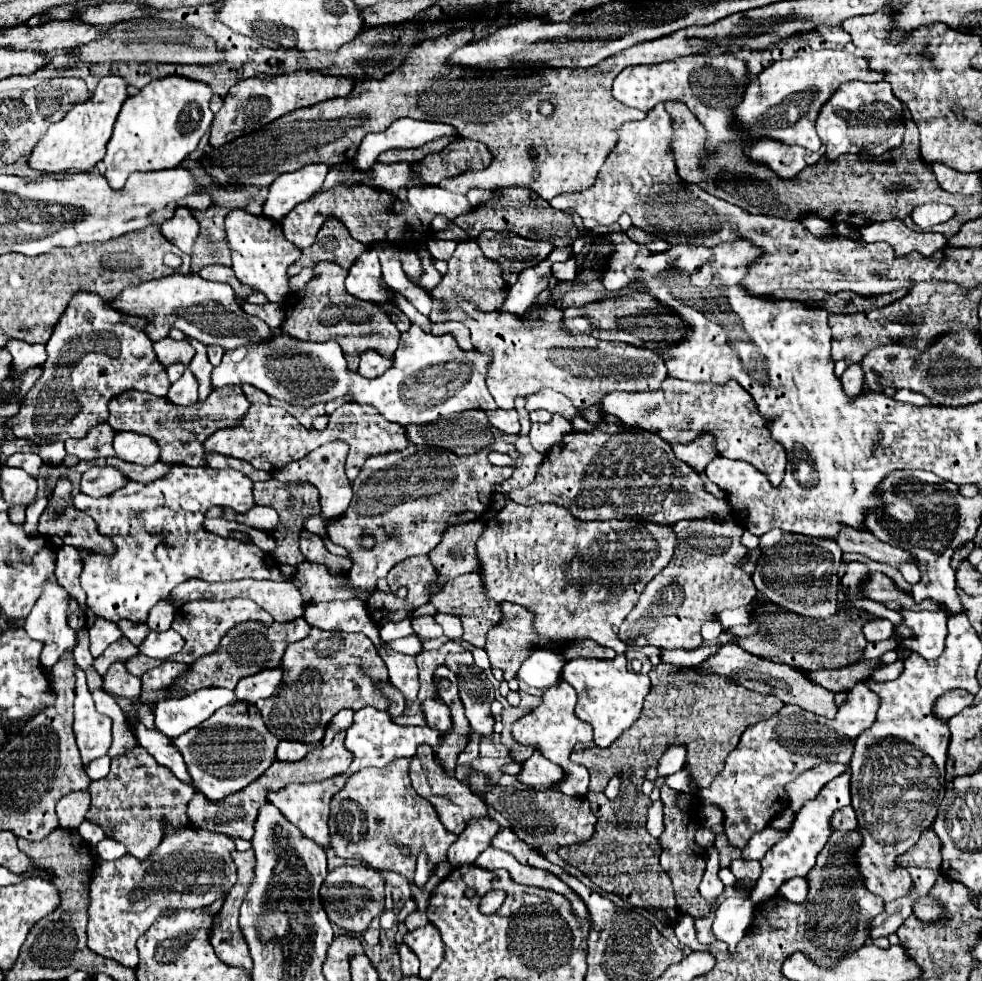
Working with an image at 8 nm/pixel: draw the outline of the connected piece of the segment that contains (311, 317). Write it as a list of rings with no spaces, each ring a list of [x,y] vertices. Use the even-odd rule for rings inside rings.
[[[319,263],[315,267],[315,279],[311,279],[305,289],[291,293],[285,299],[285,321],[281,329],[299,341],[337,341],[343,349],[349,371],[357,371],[359,355],[367,349],[393,357],[399,343],[399,331],[379,307],[353,299],[353,295],[345,291],[345,275],[347,271],[335,263]]]

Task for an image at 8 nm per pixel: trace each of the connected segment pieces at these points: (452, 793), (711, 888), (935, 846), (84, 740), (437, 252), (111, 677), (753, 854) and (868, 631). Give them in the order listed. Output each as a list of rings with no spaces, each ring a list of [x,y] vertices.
[[[429,745],[417,747],[417,755],[411,759],[411,765],[409,765],[409,779],[411,779],[413,789],[437,809],[441,823],[451,833],[457,833],[457,829],[465,829],[465,825],[471,821],[471,817],[487,815],[485,803],[481,799],[477,799],[475,795],[471,795],[471,789],[467,785],[463,785],[459,779],[445,773],[445,769],[433,757],[433,749]]]
[[[714,846],[707,850],[706,862],[706,871],[699,886],[699,893],[705,899],[713,899],[719,897],[724,888],[717,876],[719,853]]]
[[[929,829],[921,835],[921,839],[905,853],[901,859],[897,859],[901,867],[929,867],[929,869],[939,869],[941,867],[941,853],[939,853],[939,839],[935,833]]]
[[[77,669],[77,687],[75,687],[75,723],[73,733],[77,747],[81,751],[83,763],[89,763],[97,757],[103,757],[111,747],[111,719],[97,713],[93,697],[87,689],[85,673]]]
[[[431,237],[427,241],[427,247],[431,251],[431,255],[435,259],[441,259],[441,261],[447,261],[451,257],[451,253],[455,251],[455,243],[453,241],[445,241],[445,239],[437,239],[437,237]]]
[[[113,663],[103,675],[103,691],[115,699],[137,699],[141,695],[141,681],[135,675],[129,675],[125,663]]]
[[[767,827],[765,831],[753,835],[753,839],[749,839],[747,847],[742,850],[742,858],[746,860],[760,861],[769,850],[771,845],[777,843],[777,839],[781,839],[781,835],[785,835],[787,831],[777,831]]]
[[[875,619],[871,623],[867,623],[863,627],[863,633],[865,633],[865,639],[867,641],[883,641],[883,639],[891,639],[895,627],[891,621],[887,619]]]

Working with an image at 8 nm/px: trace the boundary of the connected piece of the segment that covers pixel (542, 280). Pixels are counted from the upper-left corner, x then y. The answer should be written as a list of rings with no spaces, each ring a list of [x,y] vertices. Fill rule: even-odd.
[[[547,257],[545,261],[541,261],[537,267],[527,267],[519,273],[519,279],[515,285],[511,285],[509,289],[509,297],[503,303],[501,311],[503,313],[513,313],[513,315],[521,315],[527,313],[527,309],[533,305],[533,297],[549,283],[549,275],[551,275],[551,259]]]

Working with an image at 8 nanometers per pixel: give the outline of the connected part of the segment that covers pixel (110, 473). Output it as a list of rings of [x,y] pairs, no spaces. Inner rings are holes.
[[[89,467],[89,471],[83,473],[81,483],[79,483],[79,491],[89,495],[89,497],[107,497],[113,491],[117,491],[119,487],[123,487],[127,483],[127,479],[123,477],[123,473],[115,467]]]

